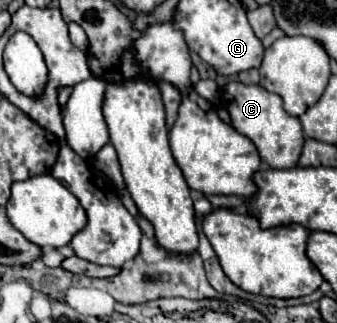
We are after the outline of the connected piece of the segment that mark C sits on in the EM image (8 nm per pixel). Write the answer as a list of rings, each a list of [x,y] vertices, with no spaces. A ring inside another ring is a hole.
[[[231,82],[223,88],[223,98],[227,102],[227,110],[231,114],[233,128],[253,140],[263,162],[267,162],[271,168],[295,168],[297,166],[301,158],[303,142],[305,142],[303,126],[299,118],[283,110],[279,96],[267,92],[265,88],[257,84]]]

